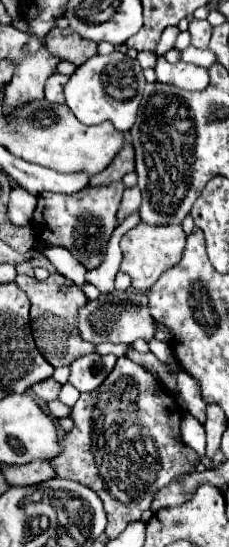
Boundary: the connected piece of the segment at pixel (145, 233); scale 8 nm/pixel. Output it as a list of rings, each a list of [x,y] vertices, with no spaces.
[[[139,223],[135,229],[131,229],[121,239],[121,251],[123,251],[121,271],[131,277],[131,287],[137,291],[149,291],[163,271],[175,267],[181,261],[185,239],[187,235],[181,227],[149,227],[145,223]]]

